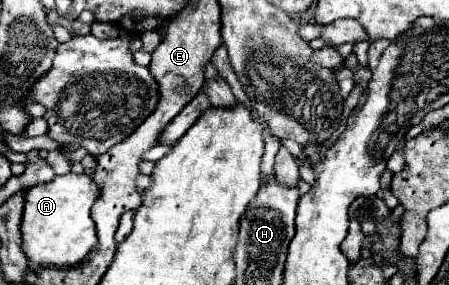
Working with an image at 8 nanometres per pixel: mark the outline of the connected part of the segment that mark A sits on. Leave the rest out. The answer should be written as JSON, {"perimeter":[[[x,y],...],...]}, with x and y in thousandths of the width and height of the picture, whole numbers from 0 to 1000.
{"perimeter":[[[149,607],[109,642],[73,649],[56,670],[56,740],[47,775],[51,888],[69,923],[154,937],[185,916],[216,860],[212,782],[198,754],[220,663],[198,614]]]}

